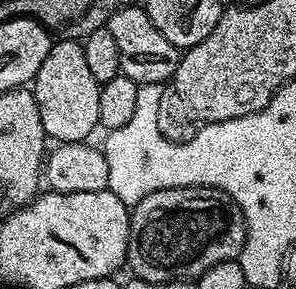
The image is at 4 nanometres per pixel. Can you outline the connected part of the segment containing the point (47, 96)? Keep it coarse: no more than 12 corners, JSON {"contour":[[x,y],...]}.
{"contour":[[57,40],[31,91],[45,138],[97,132],[96,82],[79,40]]}

